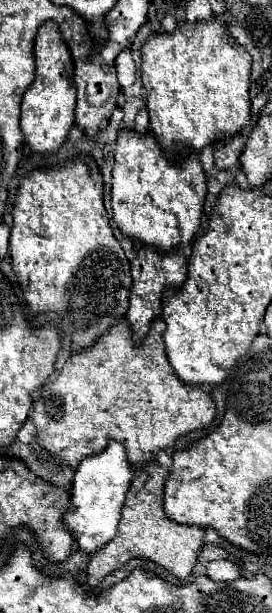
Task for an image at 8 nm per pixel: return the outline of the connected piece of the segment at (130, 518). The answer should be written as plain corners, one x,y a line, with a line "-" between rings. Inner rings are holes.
158,463
142,465
140,471
136,471
132,485
126,493
126,501
122,507
122,519
118,523
116,537
106,547
102,547
96,555
90,557
88,571
86,571
88,573
86,583
90,589
94,589
112,571
122,569
134,557
144,557
144,559
154,561
156,565
170,571
180,581
192,575
192,569
198,563
198,553
204,545
204,529
174,523
164,515
162,493
164,493
166,477
168,477
168,471

